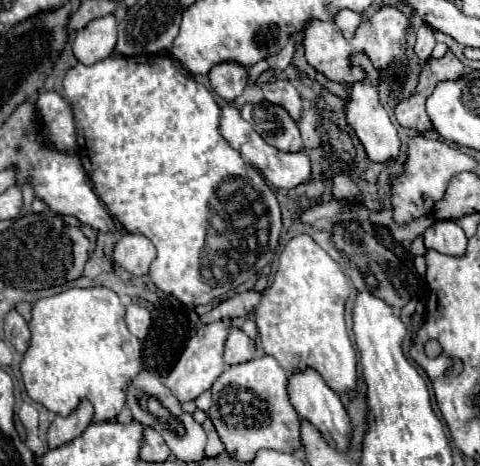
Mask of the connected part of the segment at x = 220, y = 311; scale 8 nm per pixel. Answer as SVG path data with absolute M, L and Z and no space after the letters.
M244 291L244 293L234 295L232 299L226 299L220 305L216 305L210 313L202 315L200 321L204 325L208 325L208 323L216 323L220 319L242 319L242 317L250 315L258 303L260 303L260 293Z

